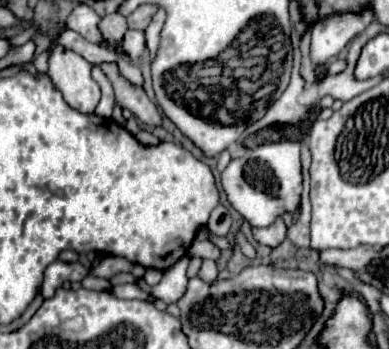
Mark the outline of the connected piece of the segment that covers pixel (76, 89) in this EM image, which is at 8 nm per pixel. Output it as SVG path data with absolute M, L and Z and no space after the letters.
M55 44L51 46L47 74L73 110L83 114L95 112L101 90L99 84L91 78L91 64L83 56Z

